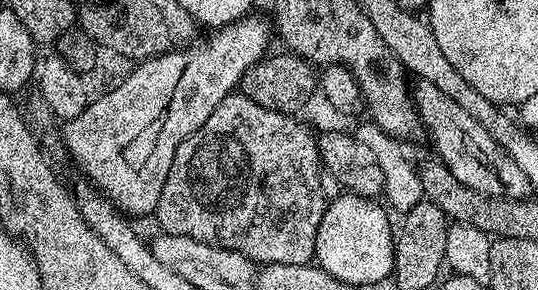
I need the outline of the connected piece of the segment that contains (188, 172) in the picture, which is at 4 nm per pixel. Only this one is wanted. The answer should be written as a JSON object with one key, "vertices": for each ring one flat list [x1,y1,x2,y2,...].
{"vertices":[[233,92,210,112,210,120,178,148,154,211,159,229,174,236,190,236,211,246,237,250,257,264,309,264,316,257,316,237,326,205,320,183,322,165,317,139,303,121,279,110,262,108,244,94]]}

